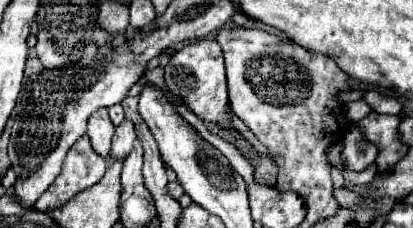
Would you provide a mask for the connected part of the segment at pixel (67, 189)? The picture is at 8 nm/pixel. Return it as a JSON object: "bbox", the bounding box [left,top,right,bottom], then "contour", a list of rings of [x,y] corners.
{"bbox":[36,135,106,211],"contour":[[[84,135],[76,145],[72,145],[70,153],[66,155],[62,173],[54,179],[50,189],[36,201],[38,211],[58,209],[74,199],[82,189],[96,185],[106,173],[106,159],[100,157],[88,137]]]}

